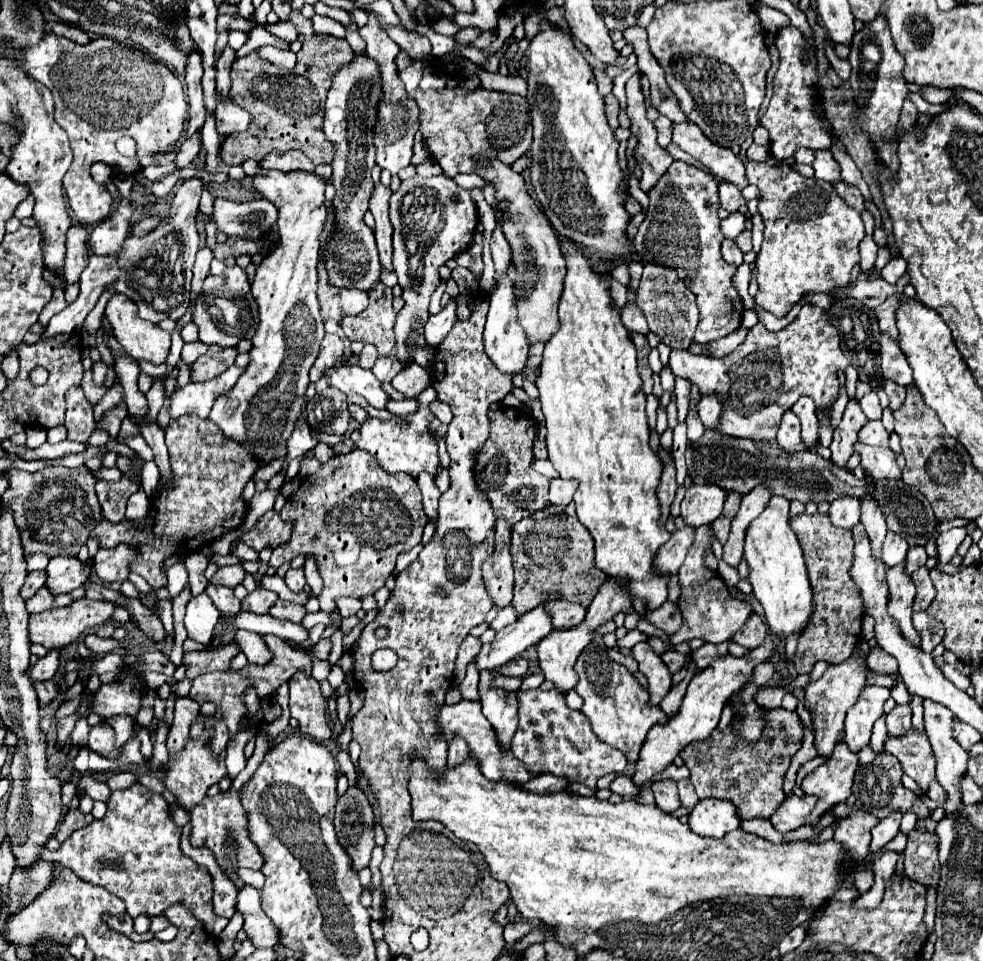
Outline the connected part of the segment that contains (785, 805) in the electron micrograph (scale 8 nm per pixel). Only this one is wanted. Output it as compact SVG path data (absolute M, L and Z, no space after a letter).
M788 796L778 806L778 810L774 810L774 814L770 816L770 822L778 832L796 830L798 826L804 824L806 816L812 812L814 806L816 806L814 796Z

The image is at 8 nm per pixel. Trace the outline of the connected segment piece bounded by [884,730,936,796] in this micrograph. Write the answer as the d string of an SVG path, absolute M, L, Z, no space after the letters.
M910 730L910 734L906 736L888 738L884 748L900 760L904 774L908 774L918 784L924 796L928 792L930 780L936 778L936 758L928 736Z

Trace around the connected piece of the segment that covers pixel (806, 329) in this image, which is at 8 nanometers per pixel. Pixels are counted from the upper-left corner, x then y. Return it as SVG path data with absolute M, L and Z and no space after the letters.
M802 306L798 318L780 332L768 332L758 322L748 330L746 340L722 360L673 349L668 362L674 376L688 378L700 388L702 396L718 394L724 410L716 430L724 436L774 442L782 414L790 410L798 398L810 396L816 410L824 414L820 420L820 444L828 446L832 442L834 428L830 424L830 408L838 398L838 370L844 370L850 362L840 348L838 330L818 306Z

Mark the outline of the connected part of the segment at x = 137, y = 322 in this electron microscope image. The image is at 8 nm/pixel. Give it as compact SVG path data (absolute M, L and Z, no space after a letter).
M114 294L106 304L106 318L114 330L116 340L128 356L152 364L164 364L170 352L170 334L156 324L138 316L138 308L130 298Z

